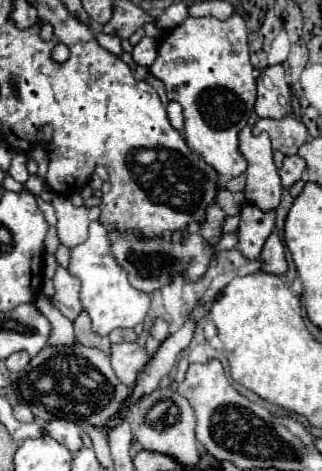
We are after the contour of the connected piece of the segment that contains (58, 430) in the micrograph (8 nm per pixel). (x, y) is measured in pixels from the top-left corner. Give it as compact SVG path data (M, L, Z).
M50 419L44 423L44 431L48 437L56 439L58 443L66 445L72 453L78 451L82 447L82 439L80 439L80 427L72 421L64 421L64 419Z

